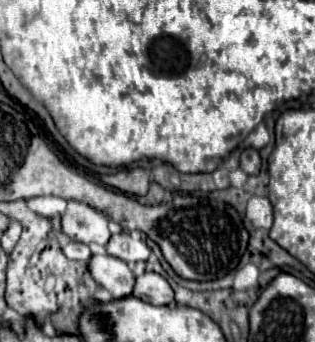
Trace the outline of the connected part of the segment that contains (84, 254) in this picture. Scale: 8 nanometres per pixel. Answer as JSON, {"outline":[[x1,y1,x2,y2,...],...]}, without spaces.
{"outline":[[70,241,62,247,62,253,68,257,68,259,76,259,76,261,88,261,92,257,92,251,88,249,88,245,84,243,78,243,78,241]]}

